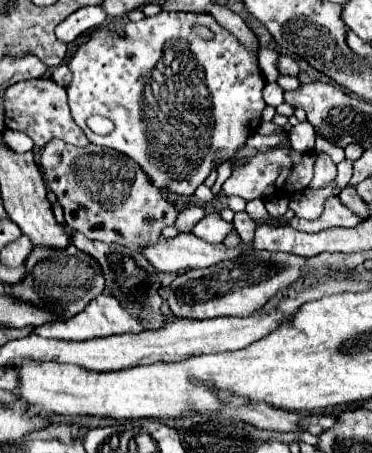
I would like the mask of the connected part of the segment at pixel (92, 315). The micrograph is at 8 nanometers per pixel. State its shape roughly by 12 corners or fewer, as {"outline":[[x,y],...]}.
{"outline":[[111,293],[79,315],[45,323],[37,335],[87,341],[145,331]]}

